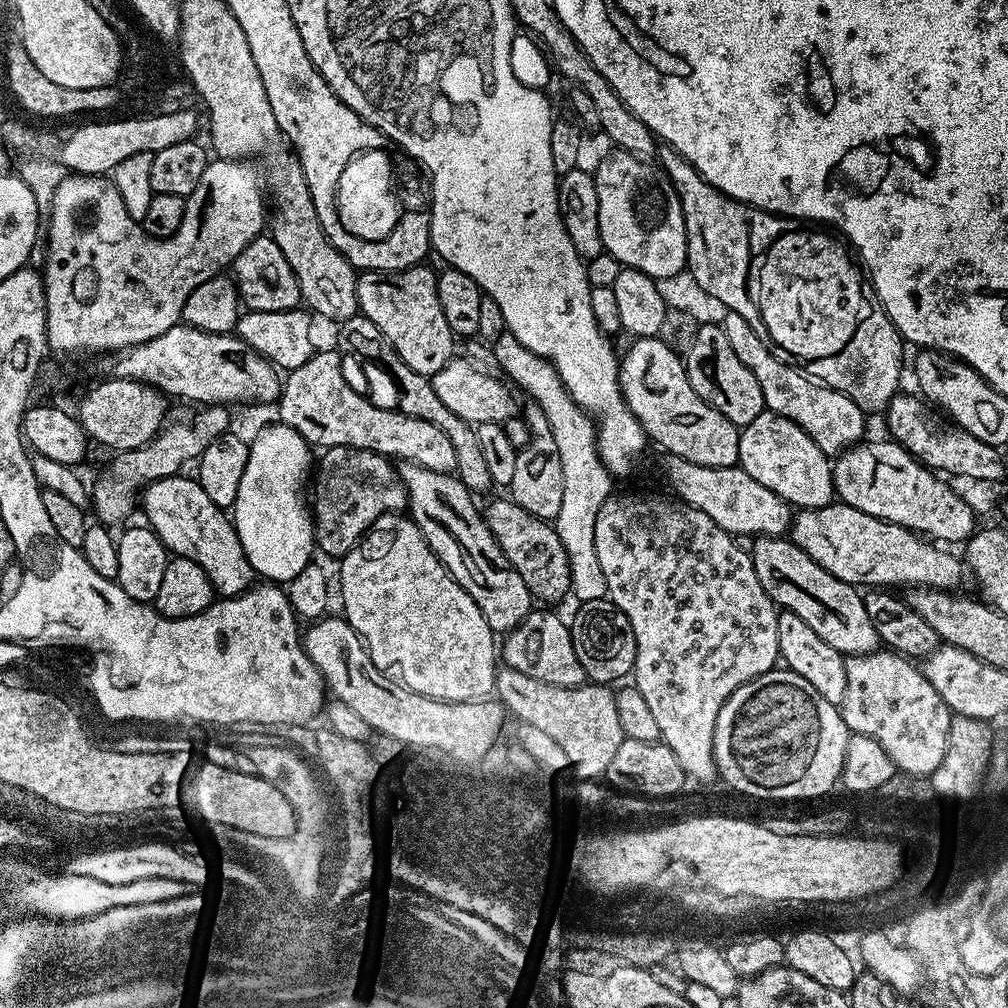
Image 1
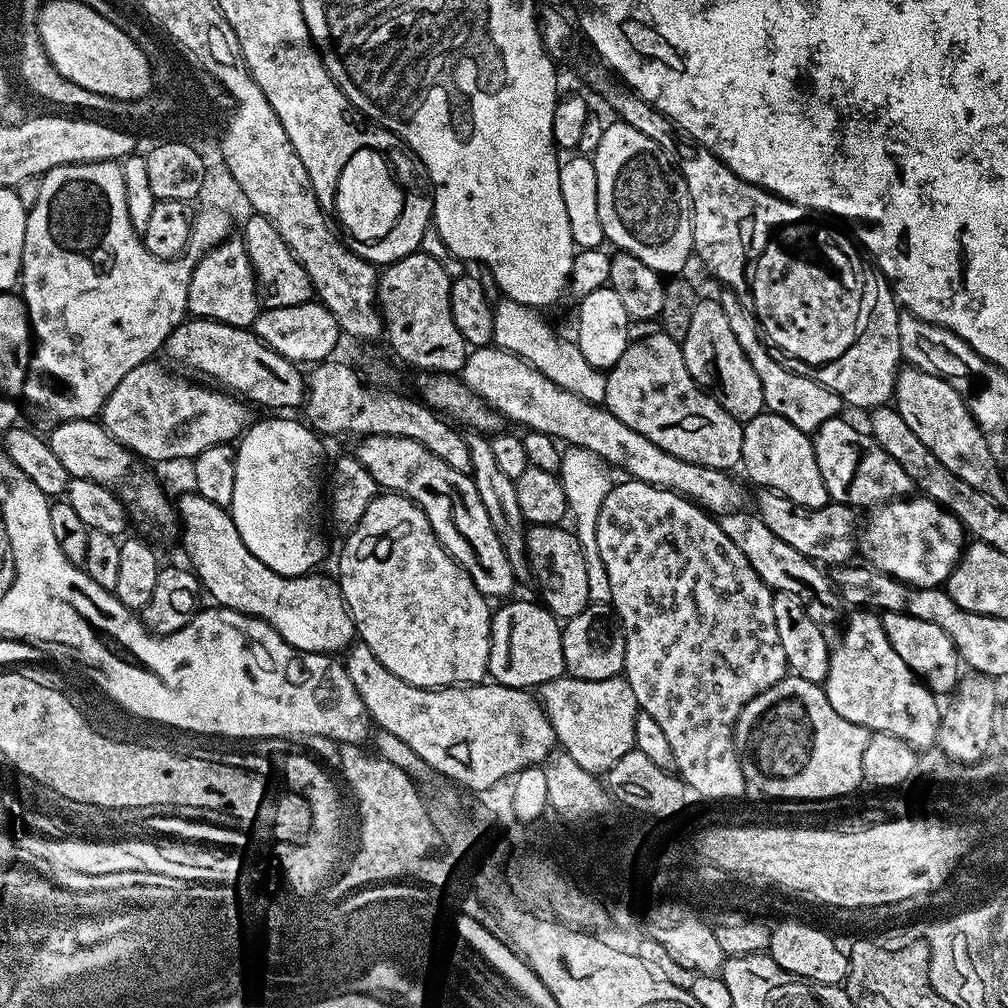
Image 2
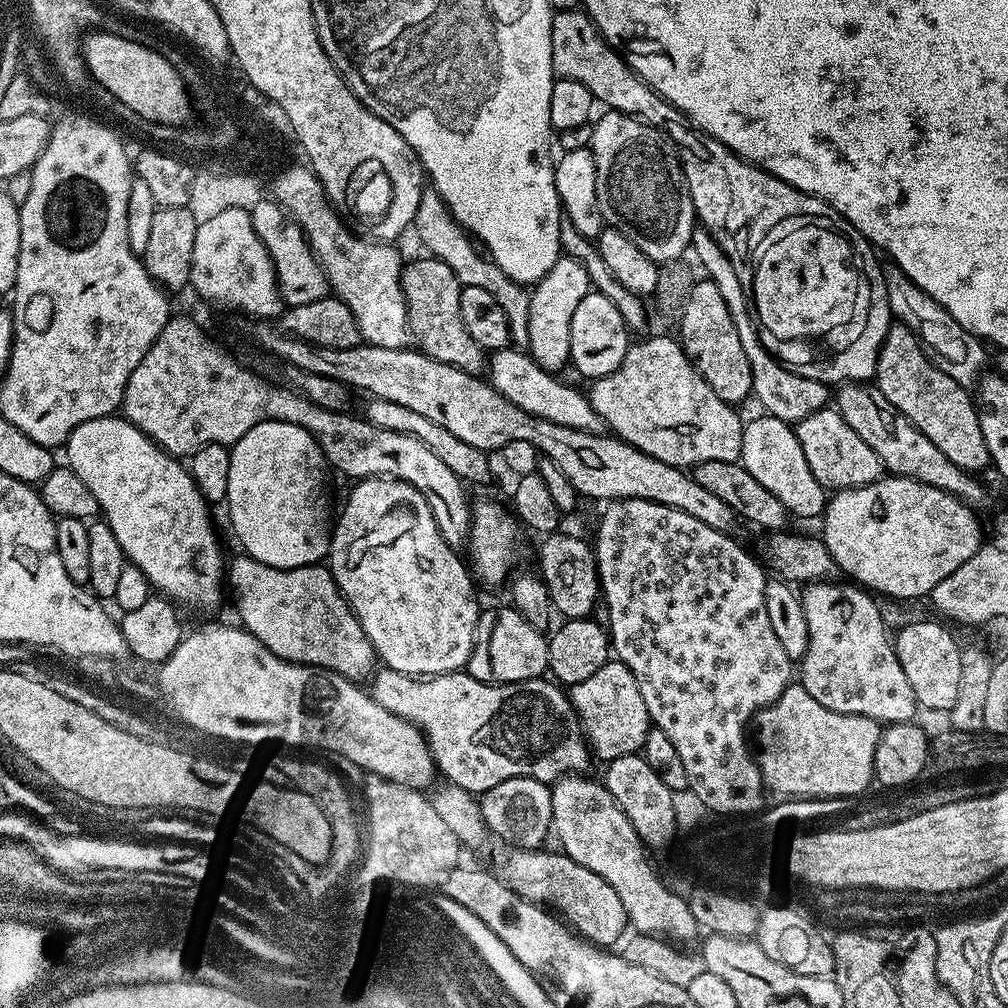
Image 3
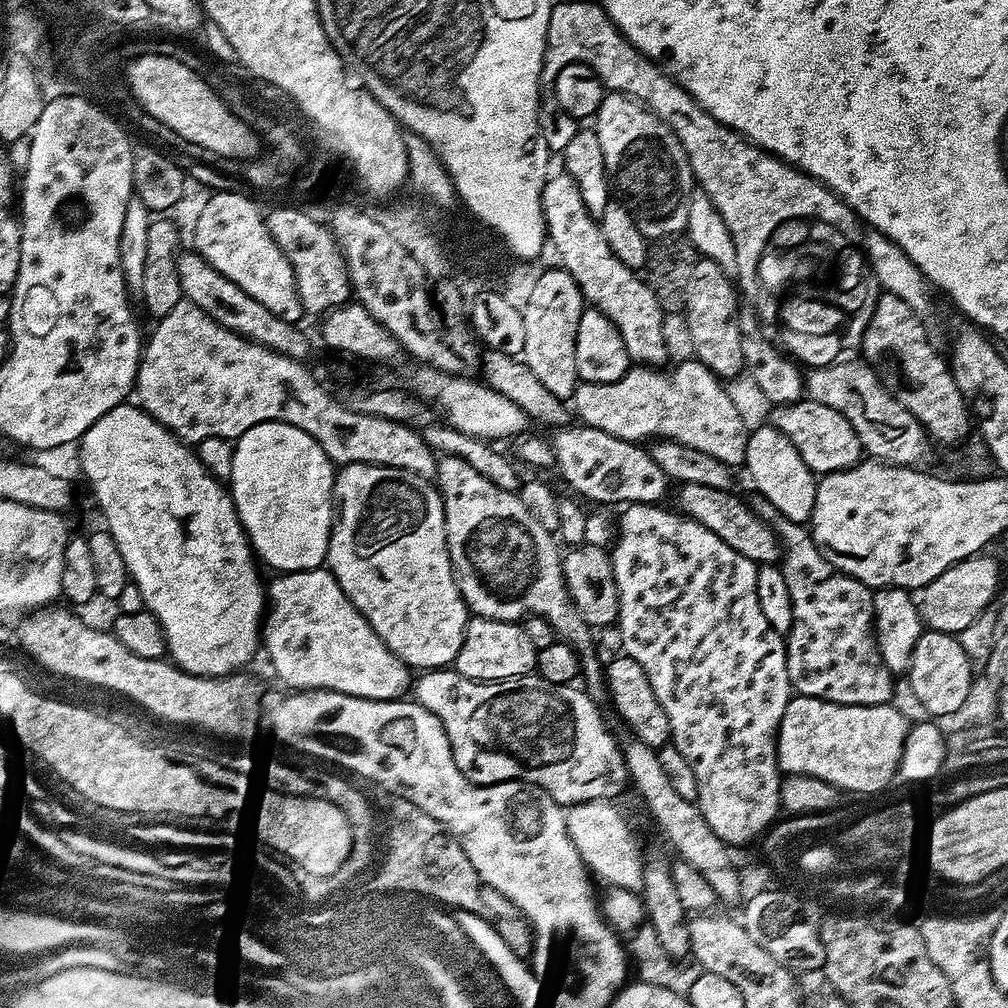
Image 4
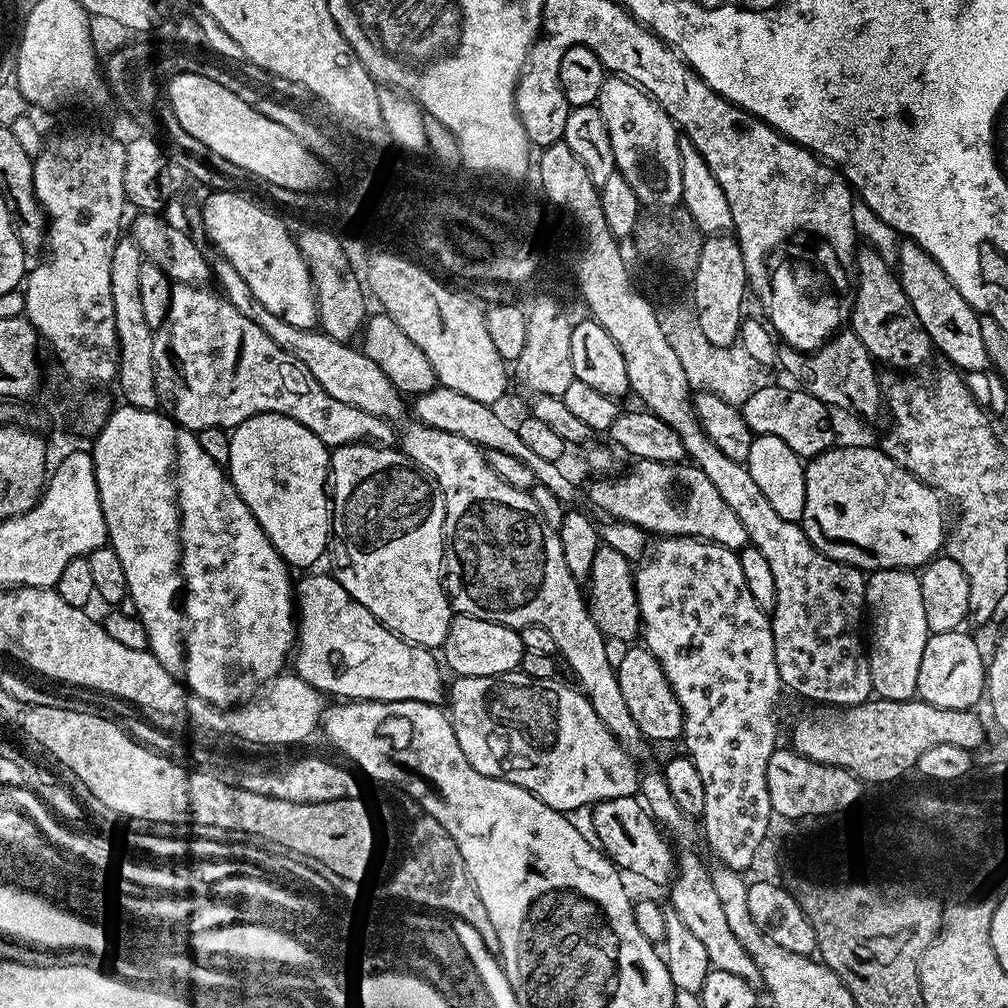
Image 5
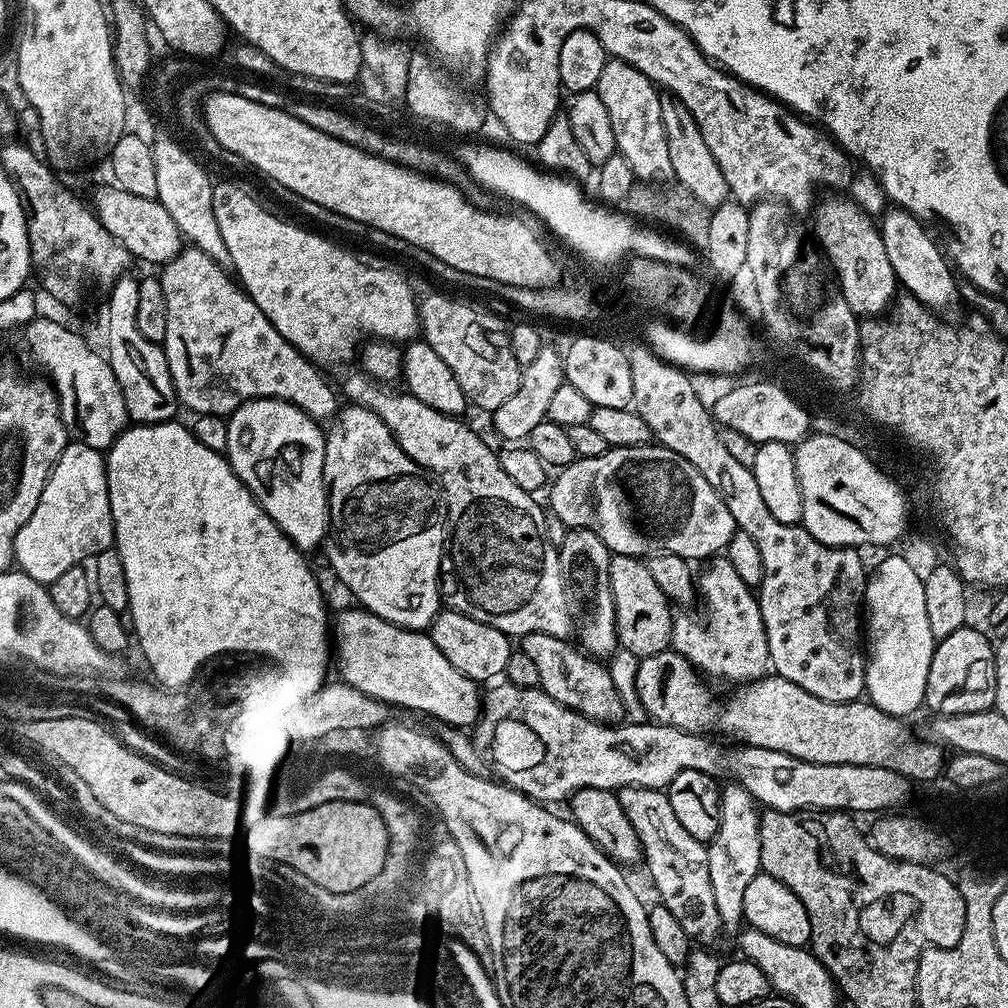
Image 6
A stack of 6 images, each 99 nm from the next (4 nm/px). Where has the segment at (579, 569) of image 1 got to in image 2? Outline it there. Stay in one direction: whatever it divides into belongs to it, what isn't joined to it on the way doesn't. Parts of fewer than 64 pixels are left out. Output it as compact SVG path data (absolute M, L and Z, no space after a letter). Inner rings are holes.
M507 298L497 299L494 304L494 338L495 347L506 350L530 365L534 370L546 374L550 382L578 394L578 398L593 402L602 402L606 398L607 375L601 369L586 362L575 339L563 340L558 333L552 332L550 325L544 321L545 313L537 308L514 302ZM571 446L563 449L560 458L559 477L562 490L566 490L568 516L571 527L582 546L582 558L586 558L586 582L590 585L589 601L593 604L611 605L610 577L606 575L606 566L602 566L602 558L598 554L598 514L602 510L602 502L606 502L606 494L610 494L614 483L613 473L602 457L585 448Z

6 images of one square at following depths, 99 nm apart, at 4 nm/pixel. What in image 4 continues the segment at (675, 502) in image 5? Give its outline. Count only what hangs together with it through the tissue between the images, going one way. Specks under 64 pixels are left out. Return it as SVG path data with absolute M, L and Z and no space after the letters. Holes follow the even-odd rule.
M686 484L679 489L679 511L702 526L714 530L730 550L738 550L746 558L750 558L757 566L761 564L776 564L781 559L782 549L776 538L776 531L764 520L761 520L747 503L743 504L731 491L719 492L710 486Z

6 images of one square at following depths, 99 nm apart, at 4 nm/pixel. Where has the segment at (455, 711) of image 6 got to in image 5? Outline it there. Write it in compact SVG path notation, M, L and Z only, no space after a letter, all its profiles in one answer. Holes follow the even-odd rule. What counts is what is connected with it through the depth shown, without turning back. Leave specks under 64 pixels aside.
M304 574L304 576L295 581L294 599L296 602L296 610L298 613L298 635L294 645L294 664L296 660L295 675L298 675L310 686L314 686L320 692L327 694L332 698L343 697L345 701L355 702L358 700L413 700L414 702L426 702L427 704L439 705L440 699L446 696L446 680L444 684L445 673L442 671L442 664L439 659L436 660L431 651L426 648L420 648L417 644L411 644L408 640L403 640L397 632L391 632L382 622L378 622L378 618L374 618L374 614L370 614L370 610L366 610L366 606L362 606L362 602L358 602L346 591L336 580L335 575L328 576L308 576L312 574Z

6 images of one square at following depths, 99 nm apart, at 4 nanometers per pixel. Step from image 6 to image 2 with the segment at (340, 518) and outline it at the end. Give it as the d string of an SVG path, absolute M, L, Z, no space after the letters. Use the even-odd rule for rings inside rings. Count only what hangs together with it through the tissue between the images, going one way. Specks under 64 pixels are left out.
M385 491L372 499L358 526L345 536L338 583L356 623L359 643L370 646L374 658L390 674L419 688L481 683L488 676L493 609L488 608L489 601L474 586L470 574L438 542L424 511L400 493Z

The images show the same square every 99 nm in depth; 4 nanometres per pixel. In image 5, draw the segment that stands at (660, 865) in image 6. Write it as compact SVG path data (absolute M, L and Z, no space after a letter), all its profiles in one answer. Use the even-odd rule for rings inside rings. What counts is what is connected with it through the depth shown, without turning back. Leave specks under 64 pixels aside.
M684 850L678 856L678 871L670 885L672 900L670 906L686 922L690 931L702 942L706 949L706 958L710 958L712 968L727 970L729 974L735 974L753 986L761 983L758 966L754 966L754 958L746 954L742 942L738 942L737 936L730 931L730 925L726 922L726 913L722 911L722 902L718 902L718 894L714 891L712 875L709 865L704 865L694 853Z

